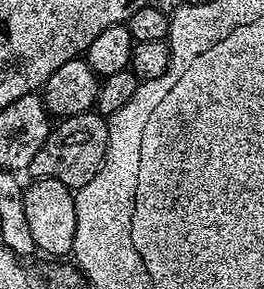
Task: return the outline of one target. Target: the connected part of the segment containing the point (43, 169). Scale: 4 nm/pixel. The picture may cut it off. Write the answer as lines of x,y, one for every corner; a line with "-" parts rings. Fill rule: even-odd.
97,112
61,119
33,157
28,169
29,177
60,180
60,184
77,192
84,184
88,184
88,180
92,180
92,176
96,176
96,172
100,172
100,164
104,164
108,148
106,123
107,119

